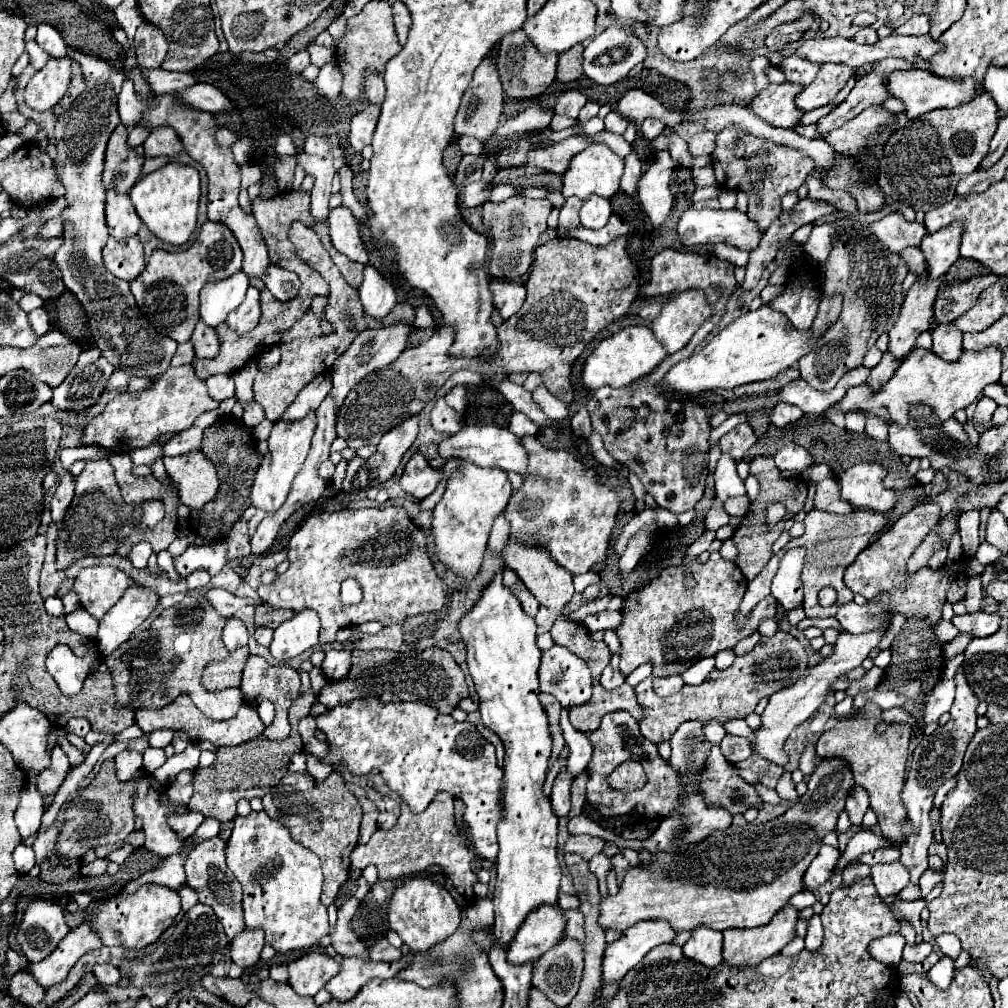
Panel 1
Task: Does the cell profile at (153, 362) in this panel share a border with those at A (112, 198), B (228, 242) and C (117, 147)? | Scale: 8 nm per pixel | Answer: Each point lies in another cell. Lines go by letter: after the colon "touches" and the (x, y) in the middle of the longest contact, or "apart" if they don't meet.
A: touches (105, 214)
B: touches (146, 319)
C: touches (104, 157)

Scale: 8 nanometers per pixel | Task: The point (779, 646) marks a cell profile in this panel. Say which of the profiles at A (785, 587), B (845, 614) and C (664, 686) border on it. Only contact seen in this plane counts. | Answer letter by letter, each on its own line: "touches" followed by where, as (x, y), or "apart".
A: apart
B: apart
C: touches (667, 695)

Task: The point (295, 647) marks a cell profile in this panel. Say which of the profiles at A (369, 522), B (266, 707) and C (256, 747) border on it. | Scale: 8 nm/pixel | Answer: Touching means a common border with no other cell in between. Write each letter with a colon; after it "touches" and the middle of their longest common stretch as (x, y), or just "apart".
A: touches (318, 618)
B: apart
C: apart

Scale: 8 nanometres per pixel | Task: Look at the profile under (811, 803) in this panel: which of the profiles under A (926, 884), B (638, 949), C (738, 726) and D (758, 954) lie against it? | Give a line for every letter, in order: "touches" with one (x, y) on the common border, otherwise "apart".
A: apart
B: touches (651, 919)
C: apart
D: touches (754, 927)

